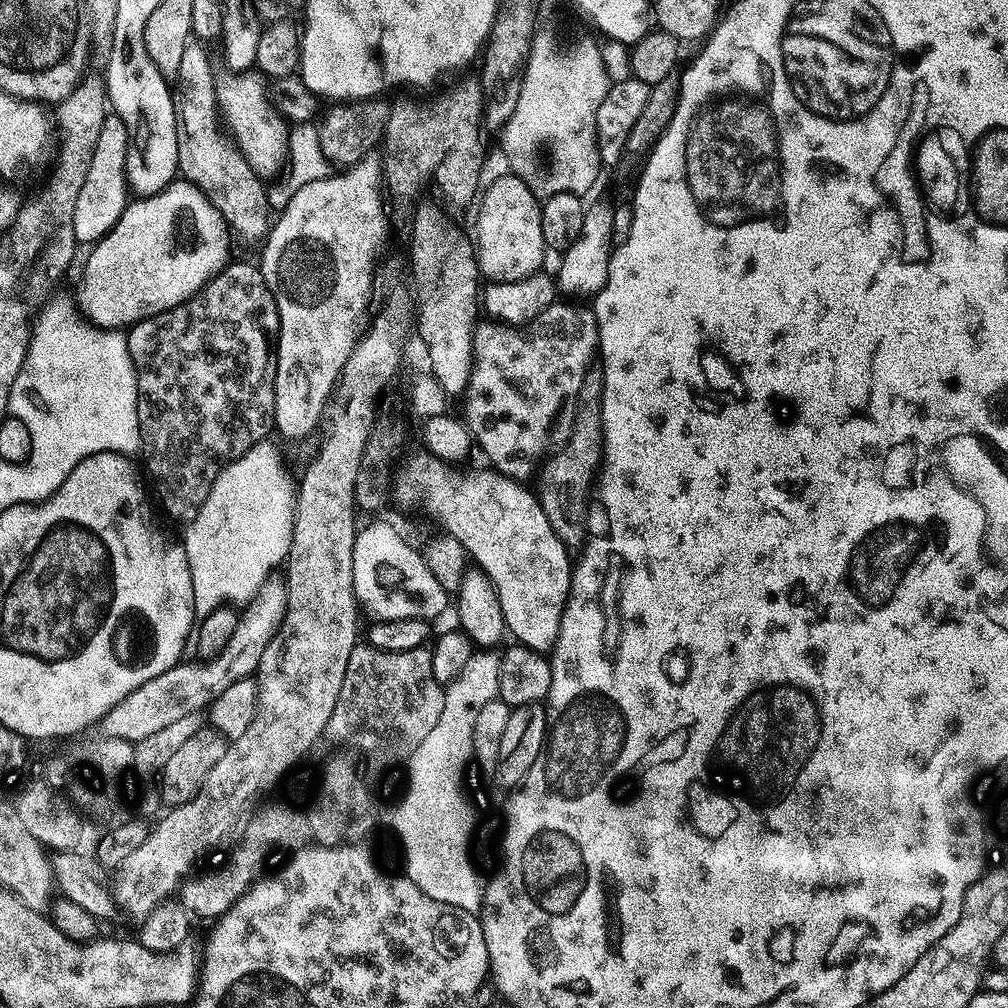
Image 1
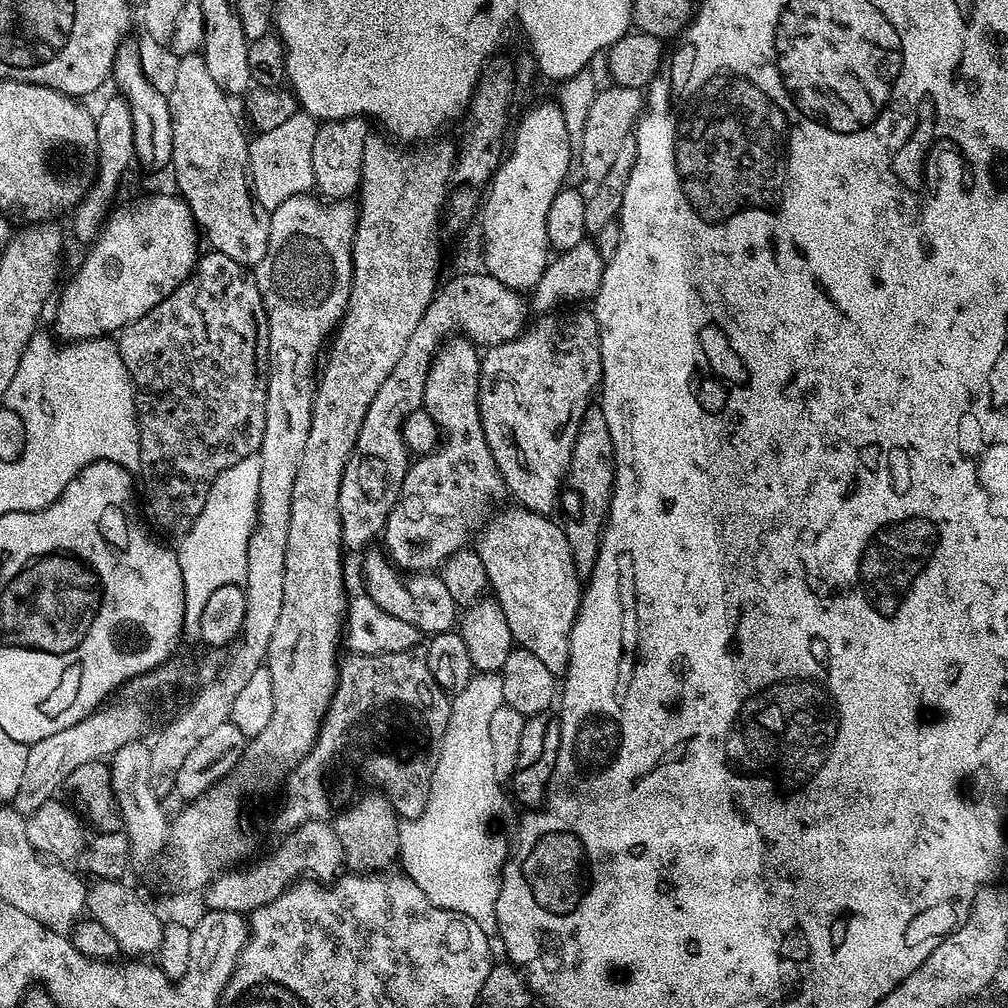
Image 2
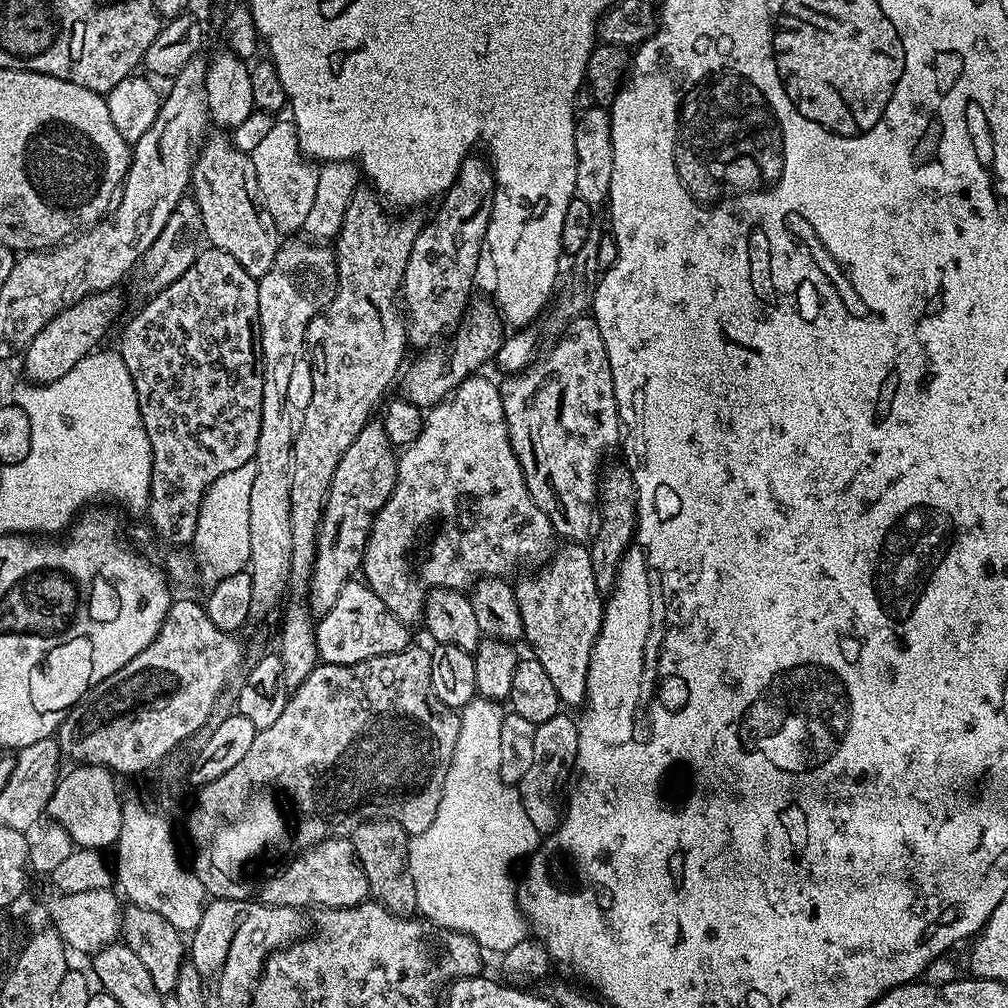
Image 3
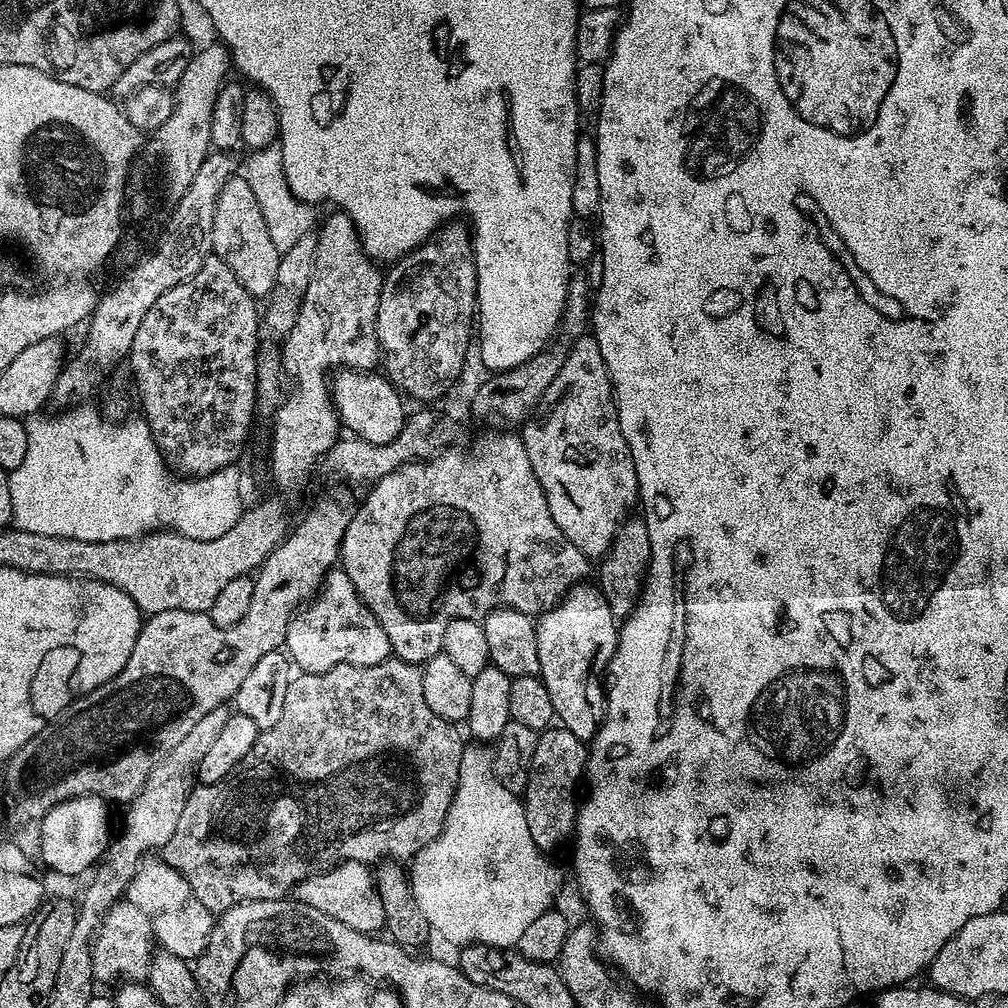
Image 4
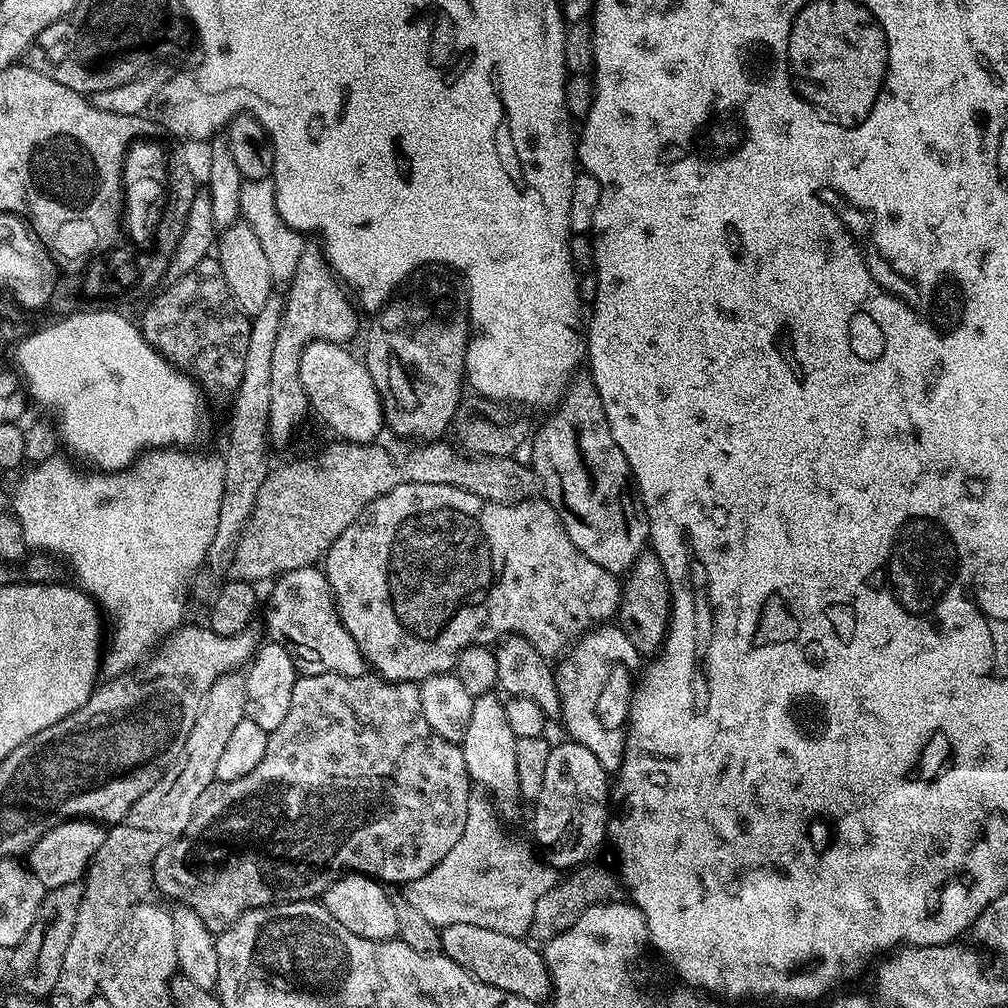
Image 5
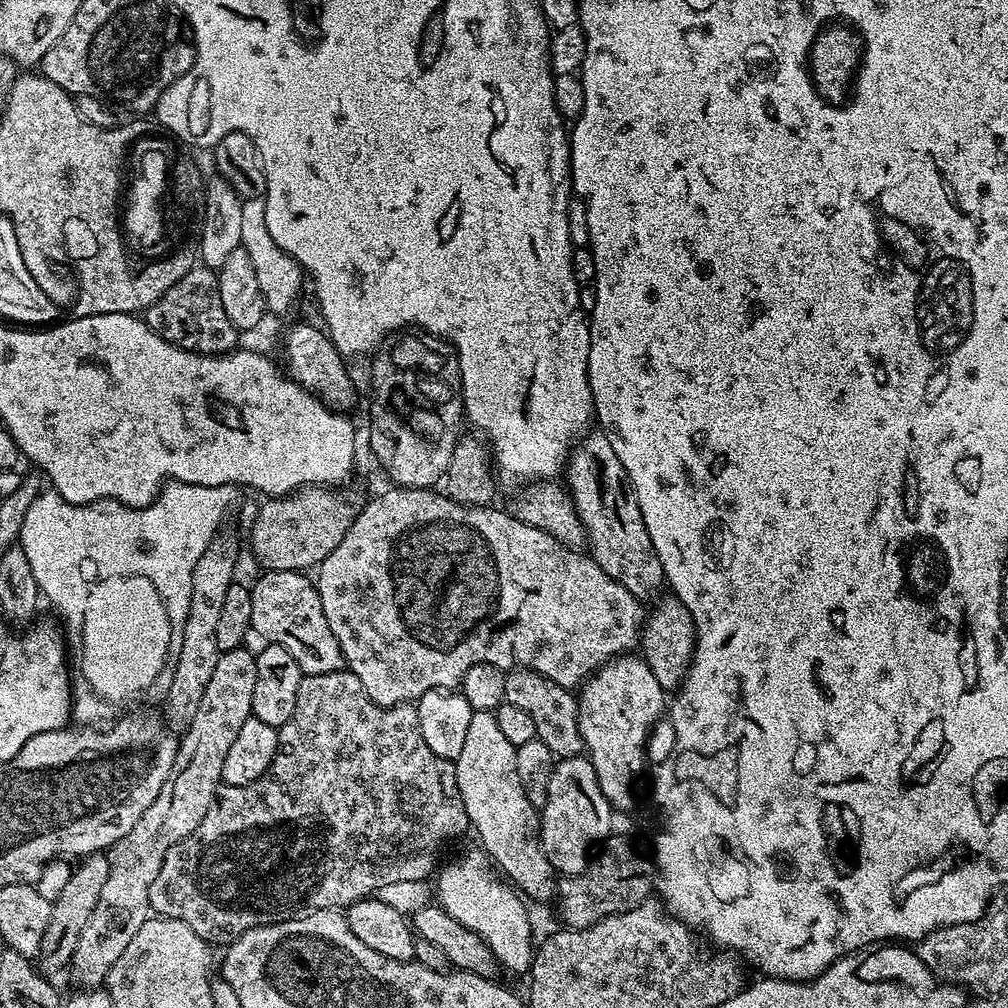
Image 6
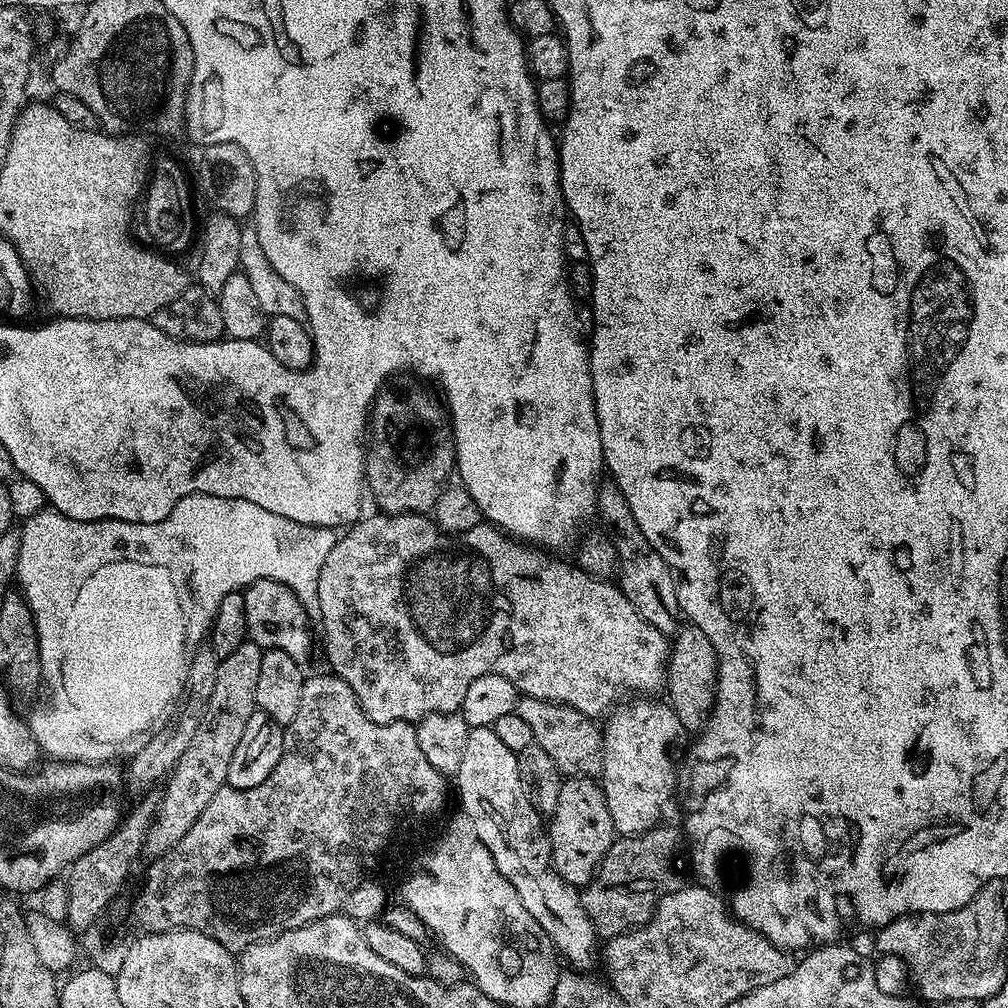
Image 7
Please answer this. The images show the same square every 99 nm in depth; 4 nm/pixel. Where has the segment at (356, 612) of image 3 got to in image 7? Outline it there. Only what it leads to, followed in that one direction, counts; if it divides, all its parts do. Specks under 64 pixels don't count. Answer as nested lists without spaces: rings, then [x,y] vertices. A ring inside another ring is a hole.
[[[255,580],[243,589],[247,639],[262,649],[277,648],[282,654],[304,662],[312,652],[312,628],[308,625],[305,605],[289,590],[273,580]]]

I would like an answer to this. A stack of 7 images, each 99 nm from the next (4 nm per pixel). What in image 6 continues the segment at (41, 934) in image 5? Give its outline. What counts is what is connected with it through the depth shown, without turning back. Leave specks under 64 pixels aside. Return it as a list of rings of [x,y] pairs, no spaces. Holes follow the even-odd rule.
[[[94,852],[90,856],[83,857],[73,867],[70,882],[66,882],[62,894],[58,894],[58,898],[52,901],[50,926],[46,926],[46,934],[42,938],[38,957],[41,969],[52,973],[58,971],[59,968],[67,969],[71,965],[74,946],[78,946],[78,938],[82,938],[82,930],[90,919],[90,913],[94,910],[96,903],[100,901],[102,885],[106,882],[107,877],[108,856],[104,852]]]

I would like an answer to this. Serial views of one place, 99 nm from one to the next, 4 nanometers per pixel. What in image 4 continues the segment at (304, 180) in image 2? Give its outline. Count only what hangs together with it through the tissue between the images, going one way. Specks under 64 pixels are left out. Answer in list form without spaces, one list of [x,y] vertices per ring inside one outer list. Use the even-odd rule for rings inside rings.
[[[279,145],[260,148],[249,153],[250,158],[244,162],[244,177],[254,198],[258,201],[262,216],[266,221],[270,238],[274,246],[281,252],[286,251],[300,238],[309,235],[316,226],[317,212],[311,205],[294,196],[290,190],[288,179],[285,176],[285,167],[282,166],[282,152]]]

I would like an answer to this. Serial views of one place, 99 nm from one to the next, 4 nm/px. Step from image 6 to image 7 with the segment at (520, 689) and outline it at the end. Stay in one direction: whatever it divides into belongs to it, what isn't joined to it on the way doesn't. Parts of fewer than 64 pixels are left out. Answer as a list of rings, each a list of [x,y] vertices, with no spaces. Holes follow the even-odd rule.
[[[526,695],[517,699],[515,711],[530,725],[532,742],[550,754],[554,766],[565,777],[596,778],[603,773],[604,737],[595,719],[584,716],[573,708]]]

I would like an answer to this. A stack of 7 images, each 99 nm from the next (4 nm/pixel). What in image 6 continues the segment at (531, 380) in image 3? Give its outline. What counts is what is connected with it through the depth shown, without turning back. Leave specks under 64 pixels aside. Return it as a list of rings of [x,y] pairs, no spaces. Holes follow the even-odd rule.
[[[589,431],[583,437],[583,444],[584,472],[577,474],[570,488],[574,493],[578,518],[588,532],[590,555],[602,570],[606,570],[606,574],[610,574],[610,578],[624,584],[637,600],[647,601],[647,596],[655,597],[661,591],[659,588],[665,587],[666,581],[654,542],[650,542],[642,510],[638,510],[638,498],[628,483],[622,462],[618,462],[618,454],[614,454],[614,446],[610,446],[610,438],[606,438],[604,432]]]

